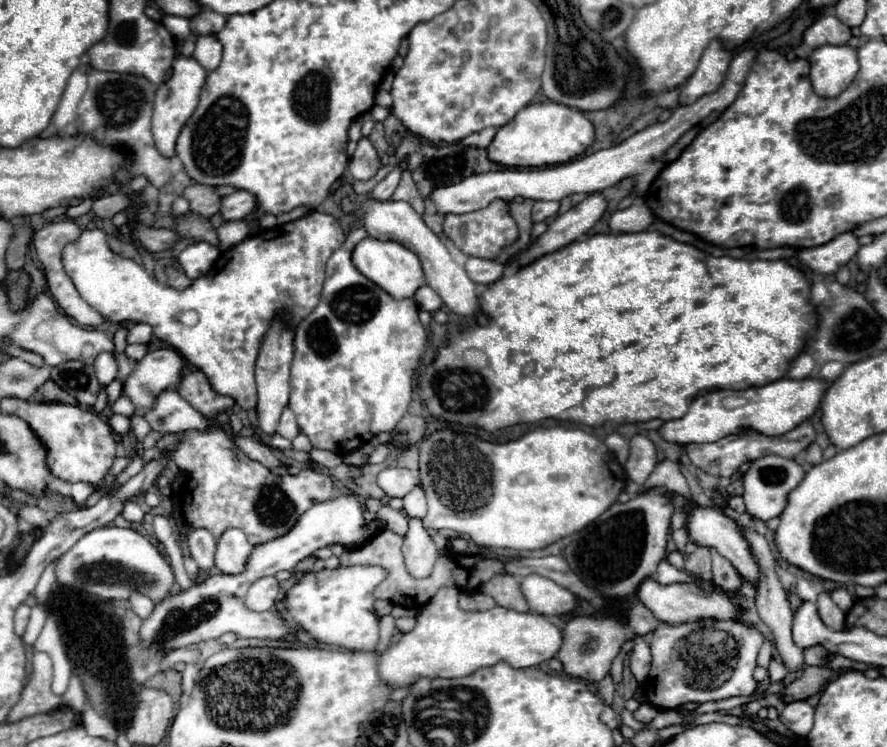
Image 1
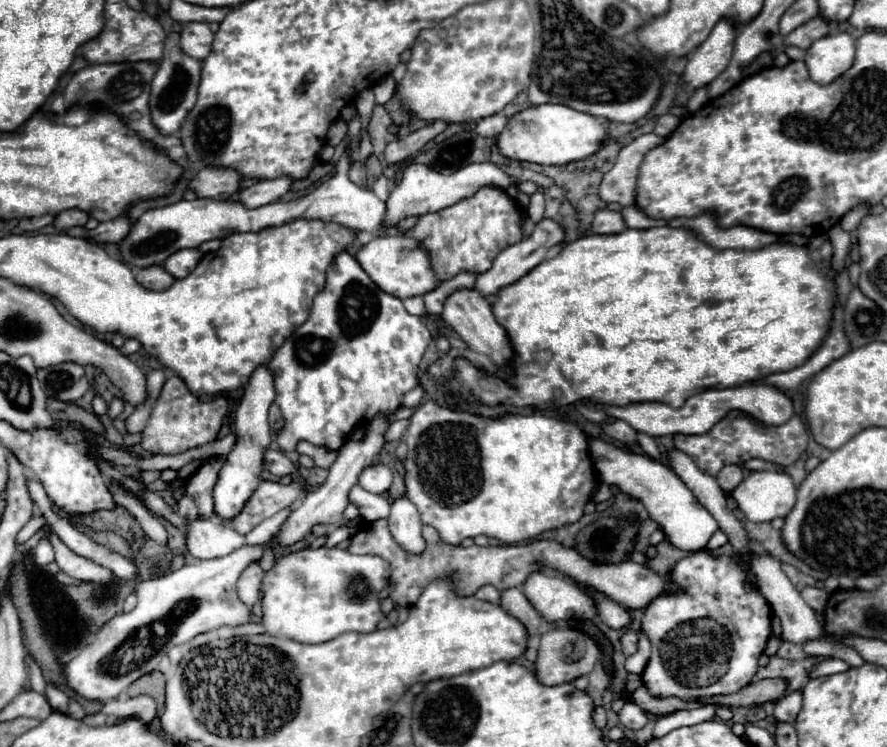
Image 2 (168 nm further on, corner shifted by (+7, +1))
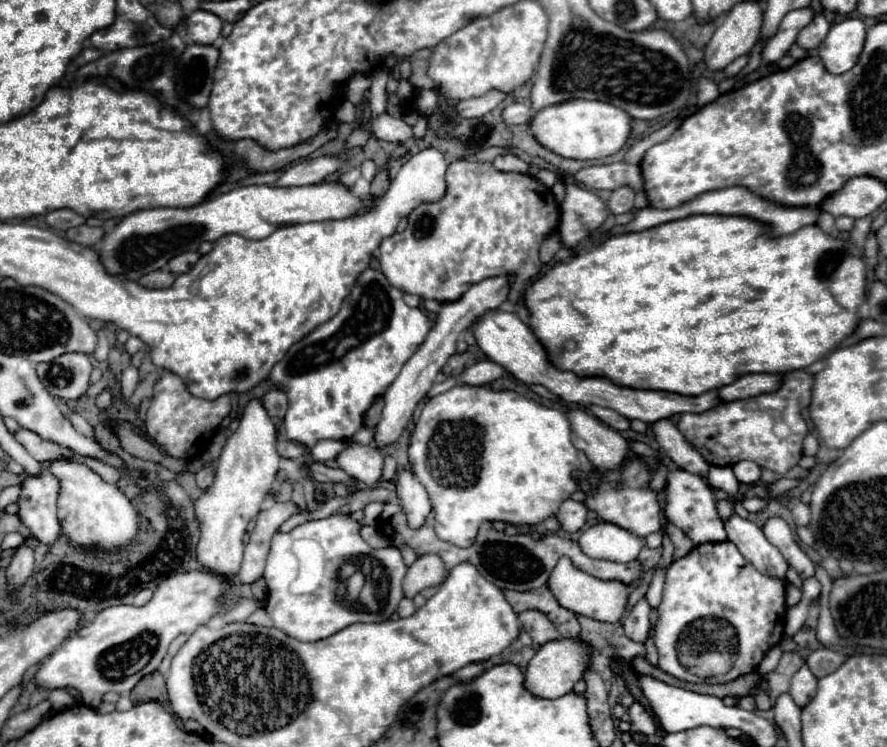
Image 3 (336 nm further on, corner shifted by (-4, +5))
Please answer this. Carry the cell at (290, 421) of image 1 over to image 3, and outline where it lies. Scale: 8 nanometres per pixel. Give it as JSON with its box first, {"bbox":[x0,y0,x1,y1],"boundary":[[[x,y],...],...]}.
{"bbox":[263,389,287,419],"boundary":[[[271,389],[265,397],[263,397],[263,403],[269,411],[271,417],[279,417],[283,419],[285,417],[285,411],[287,411],[287,395],[279,389]]]}

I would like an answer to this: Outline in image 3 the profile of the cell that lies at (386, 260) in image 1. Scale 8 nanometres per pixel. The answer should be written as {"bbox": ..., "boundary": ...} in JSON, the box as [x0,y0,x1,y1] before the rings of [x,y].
{"bbox":[379,159,559,303],"boundary":[[[465,159],[451,163],[445,179],[447,195],[441,201],[423,203],[409,215],[409,227],[403,233],[395,233],[381,241],[379,265],[383,275],[389,279],[389,283],[393,283],[393,287],[405,293],[445,303],[459,299],[473,283],[495,275],[515,273],[517,279],[511,287],[509,299],[519,299],[525,281],[529,281],[541,269],[537,251],[543,237],[555,231],[559,223],[559,205],[553,201],[551,189],[547,189],[531,175],[503,173],[497,171],[491,163],[471,163]]]}

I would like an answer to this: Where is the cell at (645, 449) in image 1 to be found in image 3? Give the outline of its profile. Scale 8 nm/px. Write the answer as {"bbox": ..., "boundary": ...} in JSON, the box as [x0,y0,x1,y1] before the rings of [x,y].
{"bbox":[589,405,631,431],"boundary":[[[593,405],[589,407],[593,411],[593,415],[597,415],[605,425],[609,425],[611,429],[617,429],[617,431],[627,431],[631,429],[631,423],[629,419],[625,419],[623,415],[619,415],[617,411],[613,409],[605,409],[605,407],[599,407],[599,405]]]}

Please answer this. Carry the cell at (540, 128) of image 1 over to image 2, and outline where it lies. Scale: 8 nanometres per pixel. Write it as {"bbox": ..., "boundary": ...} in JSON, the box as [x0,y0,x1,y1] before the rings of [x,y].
{"bbox":[498,105,608,165],"boundary":[[[538,105],[528,107],[508,119],[508,125],[498,135],[498,149],[502,155],[516,161],[530,161],[540,165],[566,165],[594,155],[608,139],[608,121],[590,113],[576,111],[566,105]]]}

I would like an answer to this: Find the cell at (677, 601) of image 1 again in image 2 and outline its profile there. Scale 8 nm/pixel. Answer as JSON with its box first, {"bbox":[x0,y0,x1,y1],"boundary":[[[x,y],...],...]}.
{"bbox":[348,519,678,609],"boundary":[[[378,519],[378,521],[364,523],[356,531],[356,535],[352,535],[348,551],[360,553],[360,555],[366,555],[366,553],[378,555],[390,563],[390,567],[392,567],[390,583],[394,585],[394,591],[390,593],[390,597],[394,599],[394,603],[398,603],[402,607],[412,607],[418,601],[420,593],[424,591],[426,583],[430,583],[430,579],[448,577],[452,573],[456,573],[456,591],[460,595],[474,595],[482,585],[494,585],[500,591],[504,591],[504,589],[522,585],[534,571],[554,569],[560,575],[572,577],[578,585],[588,587],[588,589],[592,587],[594,591],[610,597],[612,601],[616,601],[628,609],[644,609],[650,603],[650,599],[654,599],[662,593],[668,593],[668,591],[678,591],[670,579],[660,577],[658,573],[654,573],[652,569],[648,569],[644,565],[638,565],[634,561],[594,563],[594,561],[582,557],[576,549],[564,547],[552,539],[540,539],[540,541],[532,541],[526,545],[448,547],[438,541],[438,531],[434,531],[434,527],[430,527],[430,525],[422,527],[422,537],[426,541],[426,549],[422,553],[412,555],[412,553],[404,551],[394,541],[394,537],[388,531],[388,521]]]}

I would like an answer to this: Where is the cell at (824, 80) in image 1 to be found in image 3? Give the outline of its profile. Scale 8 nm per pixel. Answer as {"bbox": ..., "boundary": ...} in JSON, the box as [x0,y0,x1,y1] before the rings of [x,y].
{"bbox":[819,19,867,75],"boundary":[[[845,19],[843,23],[835,23],[819,45],[819,57],[825,69],[833,75],[841,75],[849,71],[865,45],[867,27],[861,19]]]}

